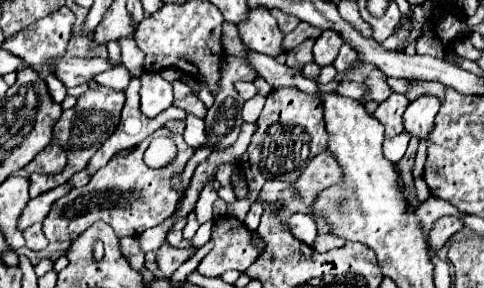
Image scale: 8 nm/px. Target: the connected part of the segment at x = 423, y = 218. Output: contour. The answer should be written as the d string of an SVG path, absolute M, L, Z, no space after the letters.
M428 197L424 203L420 203L420 205L416 207L414 213L416 213L418 221L422 223L422 233L424 233L424 237L428 237L428 233L430 233L430 229L432 229L432 225L434 225L436 219L444 216L459 217L461 215L461 212L456 209L454 205L444 203L442 199L436 199L436 197Z

